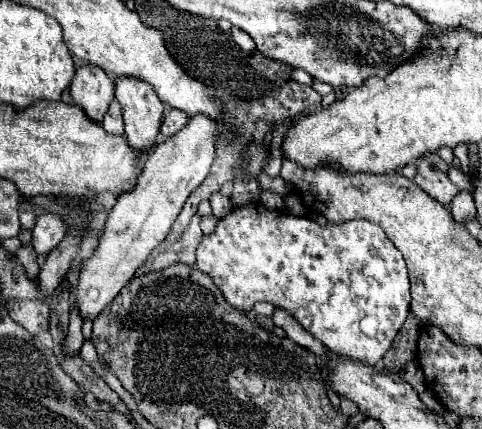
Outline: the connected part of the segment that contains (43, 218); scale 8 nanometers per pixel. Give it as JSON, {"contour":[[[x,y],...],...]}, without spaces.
{"contour":[[[40,214],[36,220],[36,226],[32,230],[32,244],[38,256],[46,256],[50,250],[54,250],[62,238],[64,232],[64,220],[60,220],[58,214]]]}

